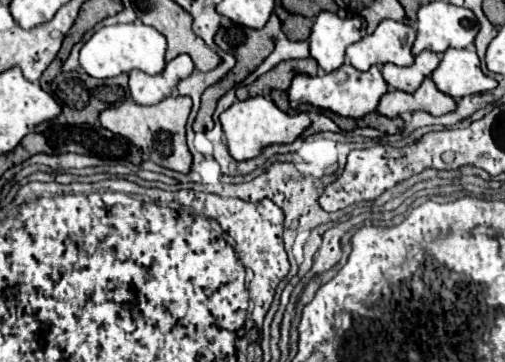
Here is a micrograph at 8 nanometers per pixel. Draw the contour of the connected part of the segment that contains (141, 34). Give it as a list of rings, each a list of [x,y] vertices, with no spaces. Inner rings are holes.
[[[136,19],[136,23],[128,25],[112,25],[98,29],[82,47],[80,51],[80,65],[82,69],[96,79],[108,79],[116,77],[120,73],[130,73],[132,69],[144,71],[148,75],[158,75],[164,71],[166,51],[166,39],[162,33],[158,33],[154,27],[146,27],[142,21]]]

